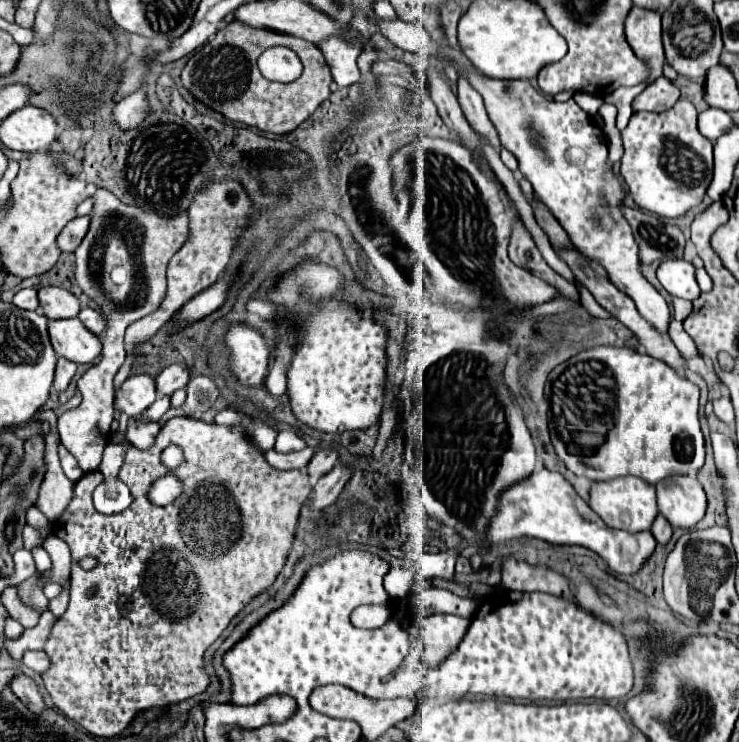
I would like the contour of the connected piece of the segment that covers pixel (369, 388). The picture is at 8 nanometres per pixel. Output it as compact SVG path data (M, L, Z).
M306 259L296 271L284 275L274 287L266 289L266 297L272 303L288 307L304 325L304 337L294 351L288 373L292 411L298 421L326 433L374 425L380 417L384 399L384 347L388 333L374 321L372 313L358 311L334 297L342 285L344 277L334 267L322 265L316 259Z

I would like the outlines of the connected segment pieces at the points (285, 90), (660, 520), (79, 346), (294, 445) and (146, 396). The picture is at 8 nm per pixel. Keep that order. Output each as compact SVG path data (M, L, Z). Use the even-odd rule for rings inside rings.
M232 21L228 27L220 29L212 41L208 41L204 47L196 49L190 55L190 61L182 69L182 85L204 105L232 121L274 135L292 133L300 123L304 123L316 111L316 107L324 99L328 99L330 83L330 67L316 45L302 41L294 35L278 35L276 31L254 29L240 21ZM274 45L286 45L300 57L304 73L296 81L272 83L262 77L256 59L264 49Z
M658 515L658 517L654 519L650 531L652 531L652 535L656 537L656 541L658 541L660 545L666 545L666 543L670 541L670 537L672 537L672 527L670 527L670 523L666 521L664 515Z
M76 317L48 321L48 333L56 355L66 357L74 363L92 363L102 351L100 339Z
M282 431L278 435L278 439L276 439L276 447L274 449L280 451L280 453L288 453L288 451L300 451L304 447L306 447L306 443L296 431Z
M138 375L138 377L130 377L122 385L114 405L116 409L124 411L128 417L138 417L140 413L146 411L146 407L150 407L150 403L154 403L156 397L158 397L156 381L148 375Z

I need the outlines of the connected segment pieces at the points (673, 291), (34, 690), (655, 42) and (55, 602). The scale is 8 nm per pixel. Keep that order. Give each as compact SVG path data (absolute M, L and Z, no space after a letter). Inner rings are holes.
M682 259L662 261L656 271L656 277L658 277L660 285L672 297L694 301L700 295L700 287L694 277L694 265L688 261L682 261Z
M18 675L18 677L14 677L14 681L12 681L10 687L12 687L14 695L18 695L18 699L20 699L34 715L42 715L42 711L46 709L46 703L44 703L44 699L42 699L36 683L34 683L30 677Z
M632 7L626 17L624 33L632 51L650 65L650 77L646 83L654 83L662 75L664 65L660 15L656 11L642 11Z
M70 583L62 585L62 593L50 601L50 611L60 617L66 611L66 603L70 601Z

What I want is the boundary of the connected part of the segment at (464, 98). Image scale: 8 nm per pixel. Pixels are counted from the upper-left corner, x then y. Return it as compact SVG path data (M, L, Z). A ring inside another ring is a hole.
M458 79L458 101L460 101L460 107L464 111L464 117L468 119L470 127L480 133L482 137L486 137L486 141L496 149L500 151L500 139L498 139L498 133L494 131L494 125L490 123L488 115L486 115L486 109L484 109L484 103L482 103L482 97L466 83L466 79Z

